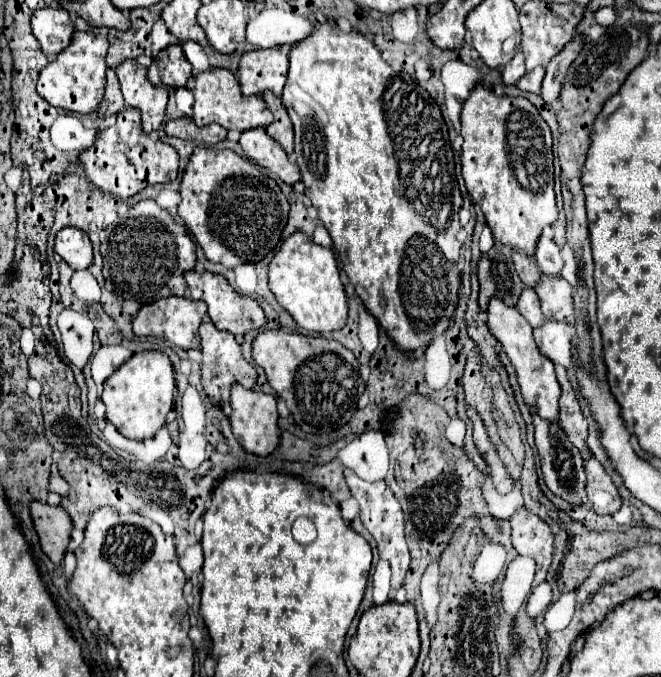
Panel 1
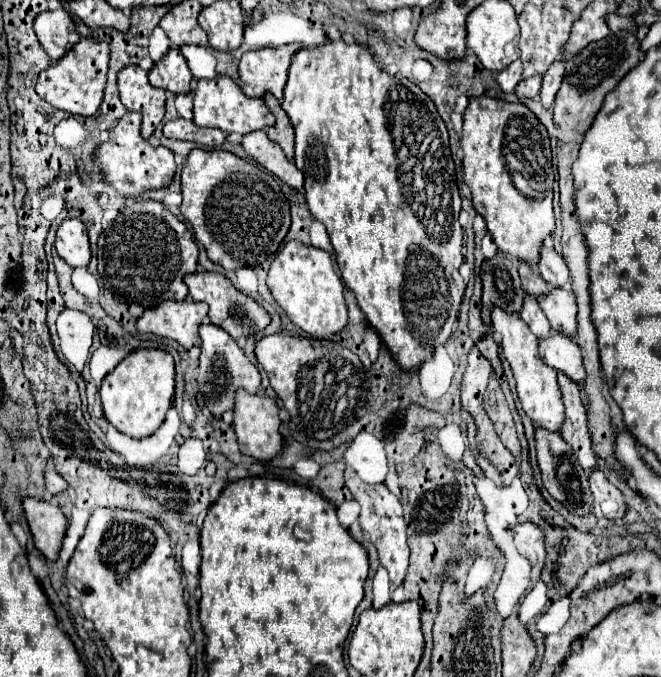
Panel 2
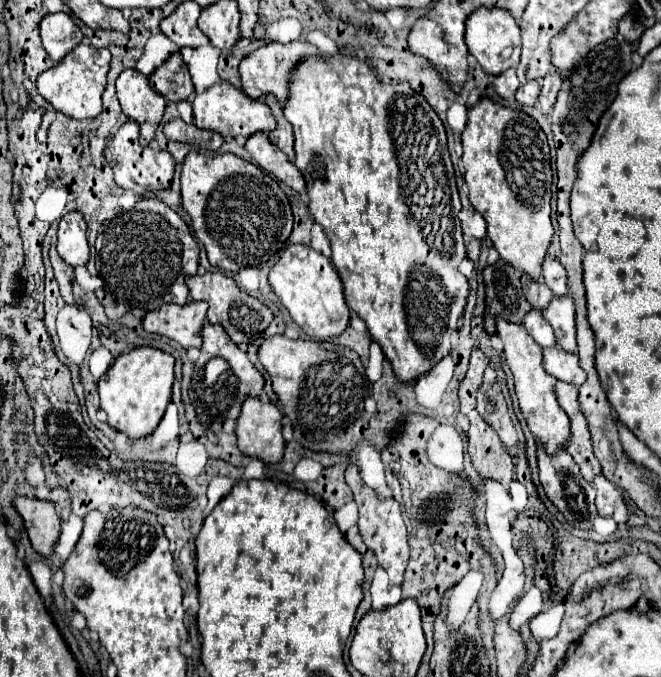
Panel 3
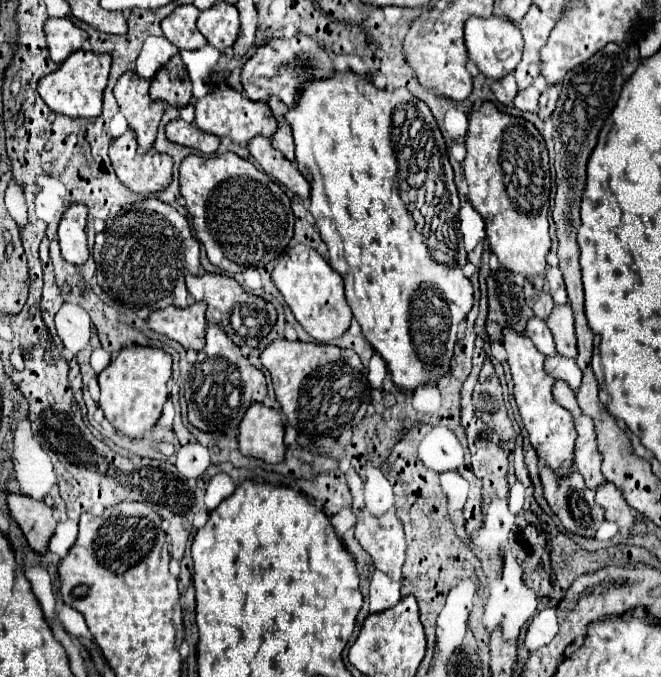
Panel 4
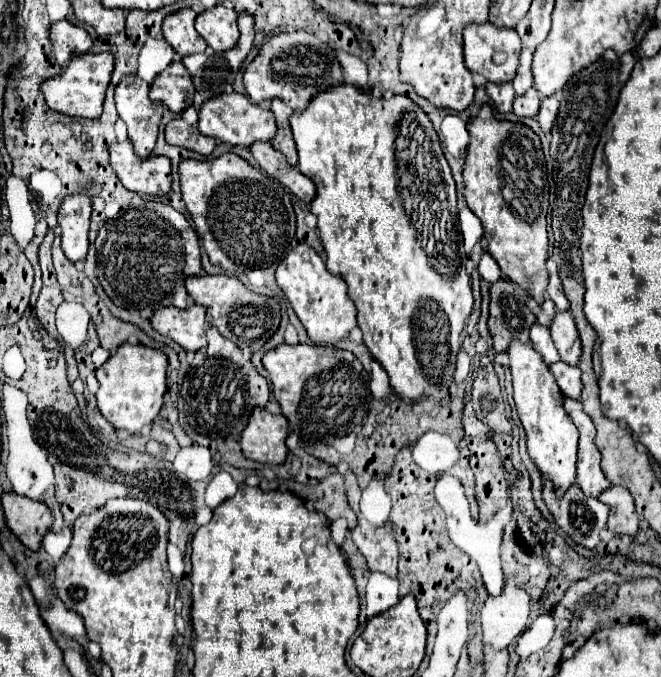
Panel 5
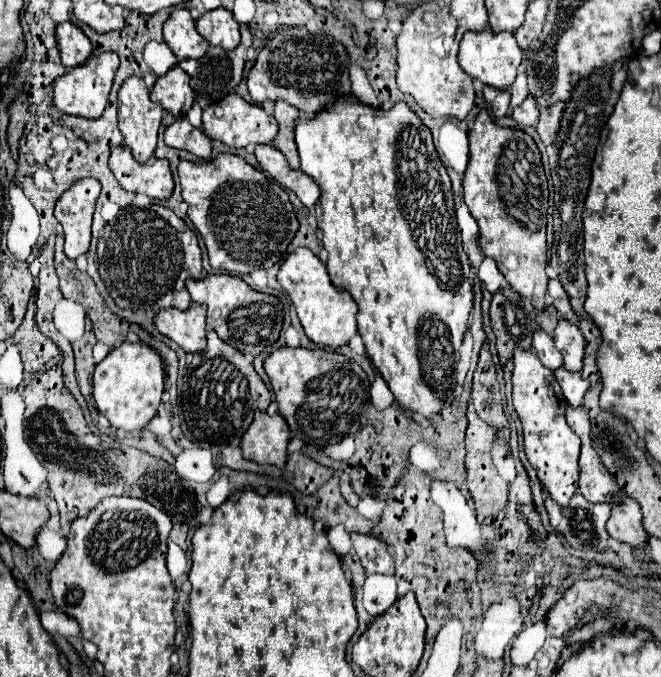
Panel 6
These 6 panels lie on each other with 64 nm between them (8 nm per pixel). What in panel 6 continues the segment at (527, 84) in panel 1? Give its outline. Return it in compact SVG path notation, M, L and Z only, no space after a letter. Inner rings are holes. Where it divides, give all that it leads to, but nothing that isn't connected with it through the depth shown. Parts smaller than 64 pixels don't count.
M528 96L514 112L512 112L512 118L522 124L522 126L536 126L536 120L538 120L538 106L536 106L536 100L532 96Z

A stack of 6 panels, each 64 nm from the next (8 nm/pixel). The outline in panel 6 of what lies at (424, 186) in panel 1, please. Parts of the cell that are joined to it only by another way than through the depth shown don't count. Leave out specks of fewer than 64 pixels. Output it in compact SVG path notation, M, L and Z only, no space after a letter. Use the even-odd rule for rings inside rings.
M352 96L342 98L334 102L334 106L318 112L312 120L298 120L296 122L296 144L300 152L302 170L320 184L322 196L316 204L318 214L318 228L322 230L322 244L328 252L328 274L332 284L338 290L348 292L354 302L358 304L358 332L364 340L366 354L372 360L378 374L386 380L390 392L394 394L394 400L400 404L400 408L418 414L420 418L430 418L432 414L440 414L442 408L452 404L454 390L456 390L456 364L460 360L460 346L464 340L464 334L468 330L468 318L472 312L472 284L468 280L470 262L468 256L462 250L462 236L456 222L456 208L454 208L454 196L452 196L452 184L448 178L448 172L444 170L444 164L440 162L430 130L420 122L420 118L410 112L410 108L404 102L398 102L390 112L382 112L376 108L368 108L364 104L358 104Z

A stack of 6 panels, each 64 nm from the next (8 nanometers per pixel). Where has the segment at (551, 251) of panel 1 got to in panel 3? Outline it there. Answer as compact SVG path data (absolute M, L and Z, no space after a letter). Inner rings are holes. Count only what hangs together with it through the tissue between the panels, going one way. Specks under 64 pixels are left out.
M544 260L544 272L542 272L544 284L554 292L554 296L566 296L568 288L566 288L566 270L562 268L562 264L558 260Z

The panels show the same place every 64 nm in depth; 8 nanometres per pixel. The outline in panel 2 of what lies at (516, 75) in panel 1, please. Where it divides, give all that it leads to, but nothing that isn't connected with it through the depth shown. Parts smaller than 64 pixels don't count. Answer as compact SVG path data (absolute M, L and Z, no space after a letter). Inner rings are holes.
M516 60L508 68L504 68L500 74L496 74L496 82L498 82L500 90L514 92L520 82L520 72L522 72L522 64L520 64L520 60Z

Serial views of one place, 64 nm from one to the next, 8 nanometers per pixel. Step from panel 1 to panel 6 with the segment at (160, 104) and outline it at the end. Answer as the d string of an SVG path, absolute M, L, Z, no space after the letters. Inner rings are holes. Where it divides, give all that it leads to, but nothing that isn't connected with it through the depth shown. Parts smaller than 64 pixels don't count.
M132 76L122 84L122 88L118 92L118 104L120 104L118 106L118 128L124 136L124 144L132 150L134 158L144 164L152 158L152 154L156 150L156 136L158 136L164 108L150 100L150 90L146 88L144 80L138 76Z

